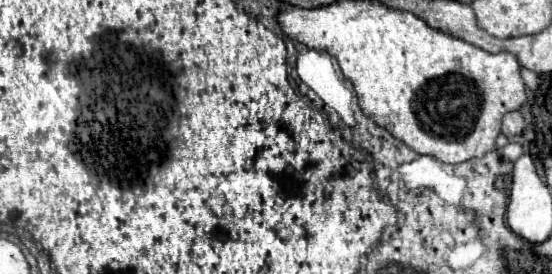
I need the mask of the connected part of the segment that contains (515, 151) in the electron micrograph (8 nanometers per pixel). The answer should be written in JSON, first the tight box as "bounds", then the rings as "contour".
{"bounds":[502,143,524,161],"contour":[[[508,143],[508,145],[502,149],[502,157],[504,157],[504,159],[510,159],[510,161],[516,161],[522,153],[524,153],[524,147],[522,147],[520,143]]]}

